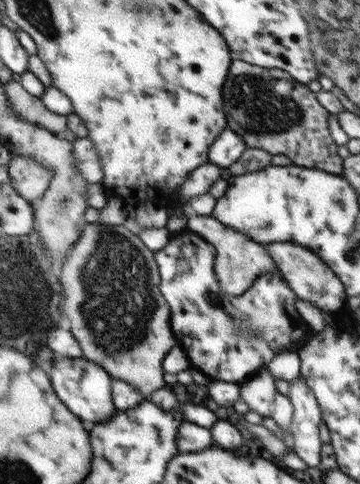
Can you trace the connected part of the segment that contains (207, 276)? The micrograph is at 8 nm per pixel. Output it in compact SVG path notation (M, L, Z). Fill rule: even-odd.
M190 229L175 233L160 251L155 251L155 262L160 274L159 290L165 297L170 310L170 327L178 345L188 356L191 368L202 369L211 380L240 383L250 377L257 369L266 368L279 351L295 351L304 345L309 333L309 325L300 317L299 300L296 294L274 272L259 275L242 295L227 295L221 290L214 275L213 263L216 248L200 234Z

